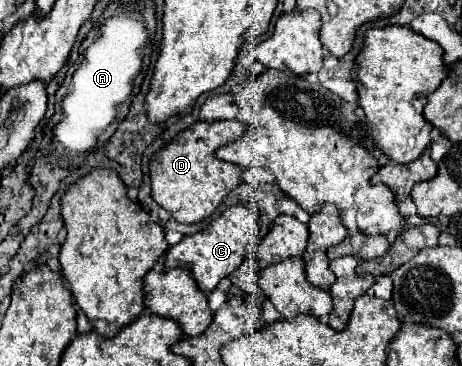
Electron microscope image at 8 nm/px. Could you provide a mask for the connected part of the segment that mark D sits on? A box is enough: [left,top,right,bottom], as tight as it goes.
[150,121,248,223]

